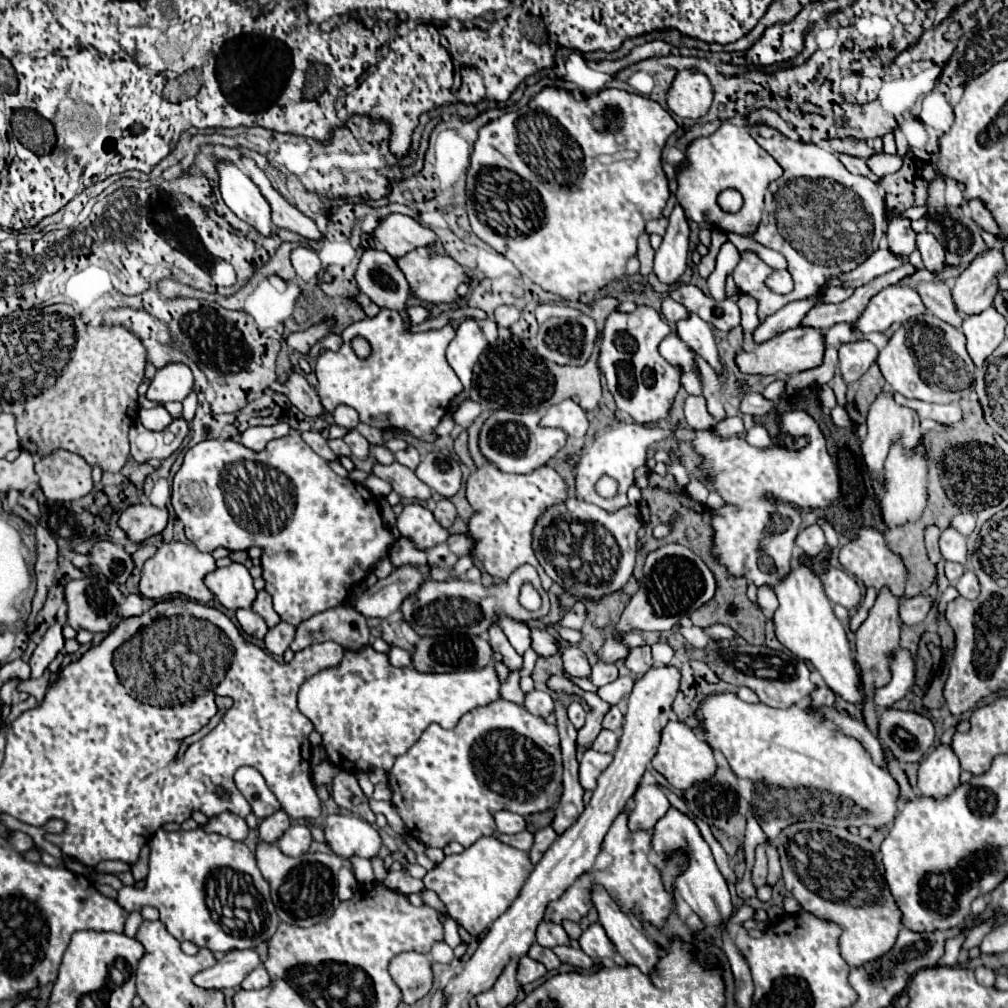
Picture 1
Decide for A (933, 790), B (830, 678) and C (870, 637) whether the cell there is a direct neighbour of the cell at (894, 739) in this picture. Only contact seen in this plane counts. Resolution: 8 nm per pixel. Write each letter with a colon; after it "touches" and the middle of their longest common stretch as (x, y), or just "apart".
A: touches (926, 753)
B: apart
C: touches (879, 722)

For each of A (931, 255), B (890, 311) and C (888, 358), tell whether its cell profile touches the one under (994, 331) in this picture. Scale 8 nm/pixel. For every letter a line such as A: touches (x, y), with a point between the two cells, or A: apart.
A: apart
B: apart
C: touches (966, 348)

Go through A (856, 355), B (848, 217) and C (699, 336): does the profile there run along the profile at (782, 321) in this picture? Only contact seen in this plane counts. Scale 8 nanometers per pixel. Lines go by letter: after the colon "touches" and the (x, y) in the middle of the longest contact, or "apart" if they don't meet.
A: apart
B: touches (788, 303)
C: apart

